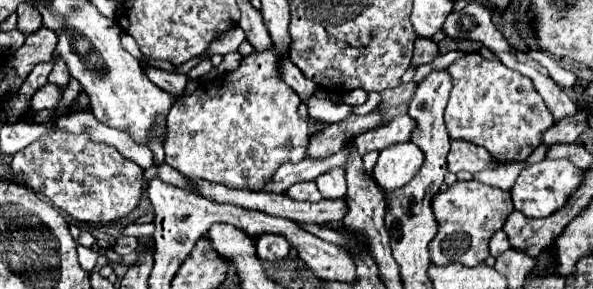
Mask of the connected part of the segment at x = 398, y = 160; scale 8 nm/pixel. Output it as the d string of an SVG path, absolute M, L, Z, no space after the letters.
M398 143L384 151L374 167L374 179L386 191L394 191L408 183L420 171L424 153L414 143Z

